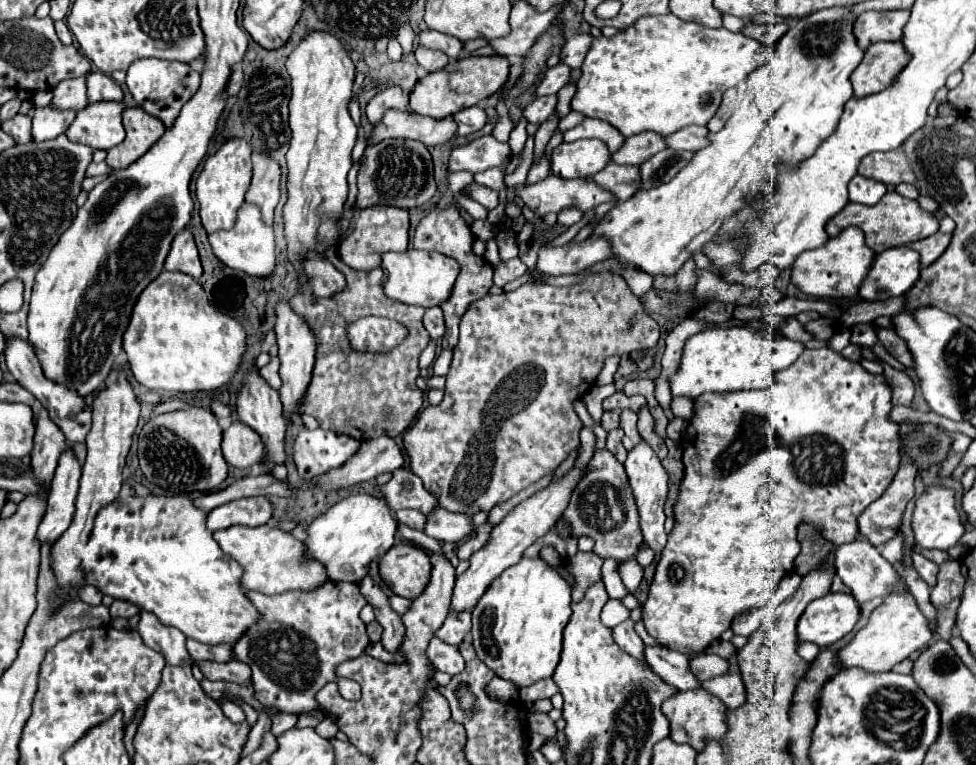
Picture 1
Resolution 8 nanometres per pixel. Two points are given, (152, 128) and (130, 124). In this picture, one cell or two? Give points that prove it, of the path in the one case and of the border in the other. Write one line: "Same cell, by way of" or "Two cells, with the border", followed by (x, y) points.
Same cell, by way of (152, 126)

